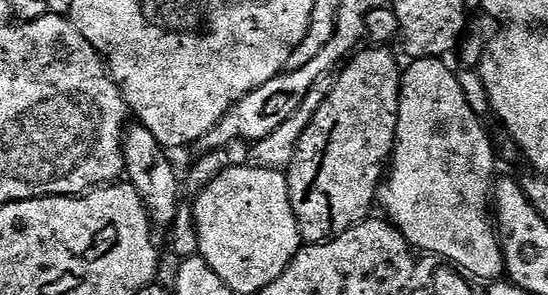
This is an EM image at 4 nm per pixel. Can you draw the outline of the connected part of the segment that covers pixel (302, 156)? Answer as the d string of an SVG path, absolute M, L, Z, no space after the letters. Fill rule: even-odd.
M384 46L368 47L369 49L356 52L340 70L342 71L339 79L335 83L333 89L329 89L325 101L320 105L318 111L314 113L311 123L307 127L307 131L300 136L297 144L297 151L286 170L288 179L288 193L291 197L292 208L295 211L297 221L300 225L301 238L306 244L321 244L325 241L336 240L344 236L349 229L365 220L375 199L375 195L379 193L386 167L392 158L393 148L397 142L397 129L399 117L399 103L401 102L401 65L393 57L390 48Z

